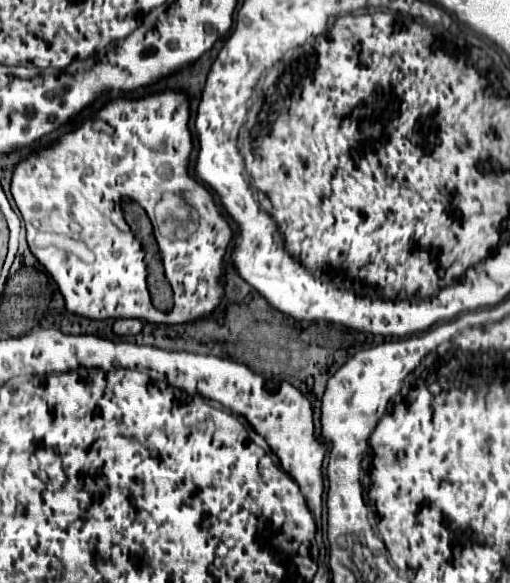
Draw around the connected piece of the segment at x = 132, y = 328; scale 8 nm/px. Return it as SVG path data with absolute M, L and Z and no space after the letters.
M118 319L114 321L112 331L116 335L138 335L142 331L142 323L136 319Z

